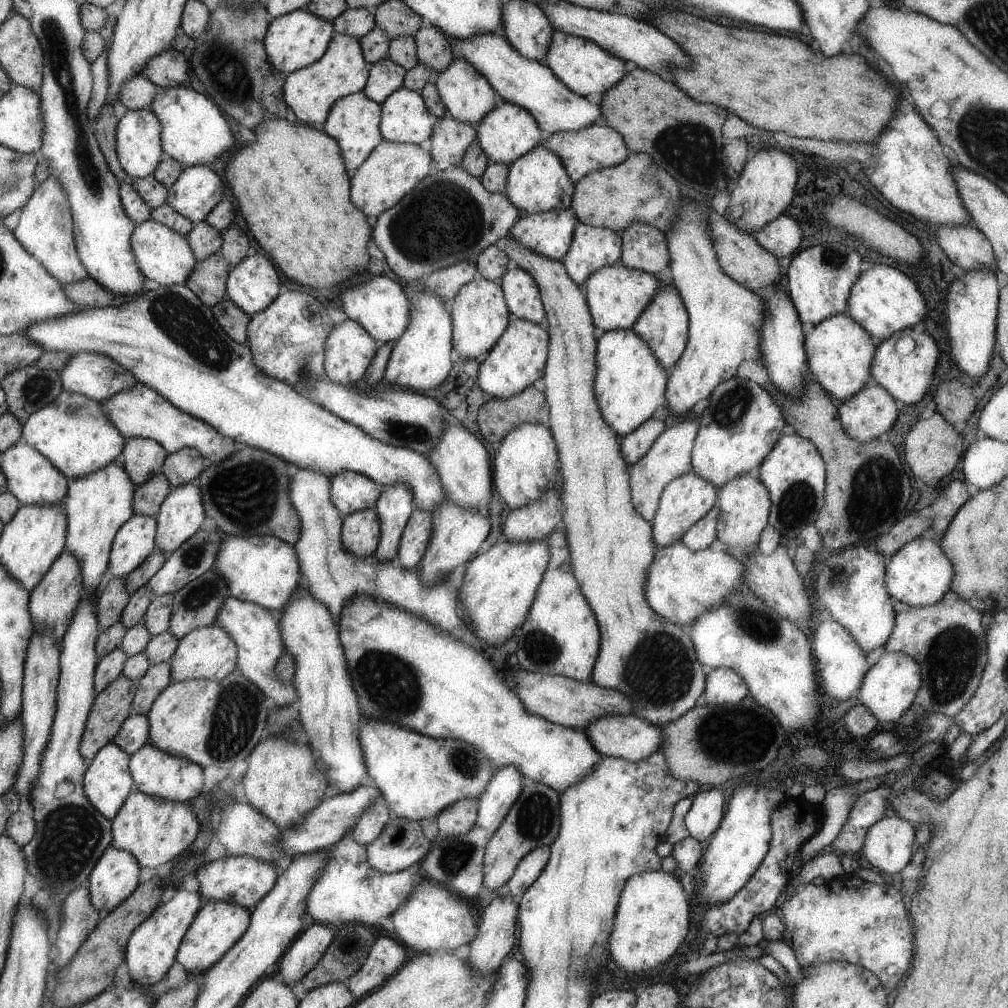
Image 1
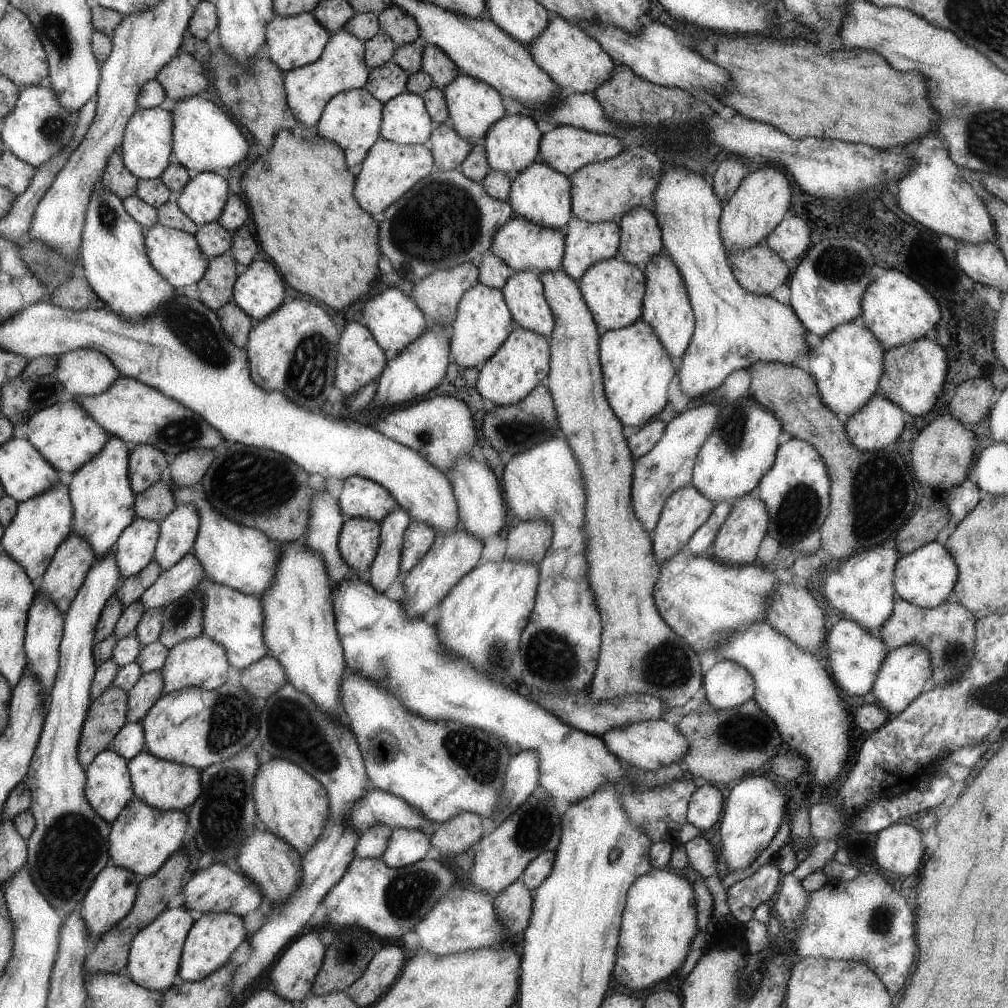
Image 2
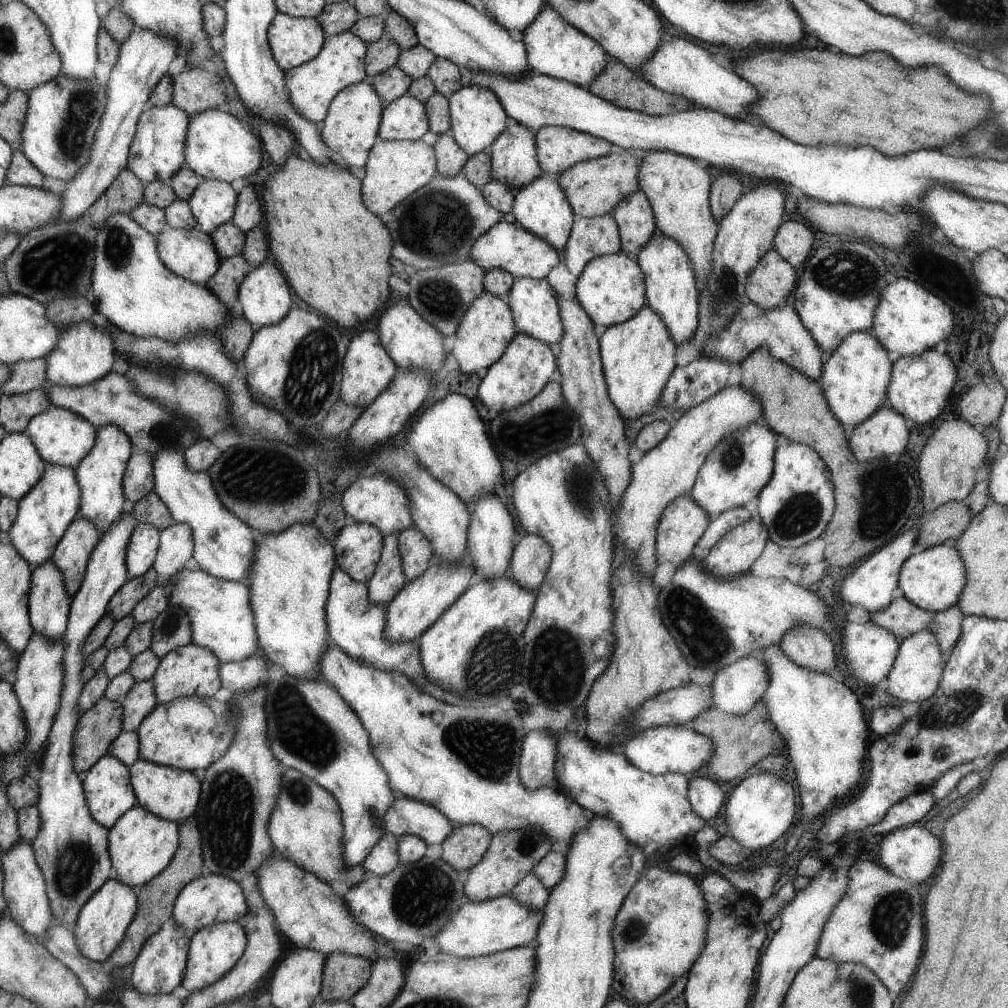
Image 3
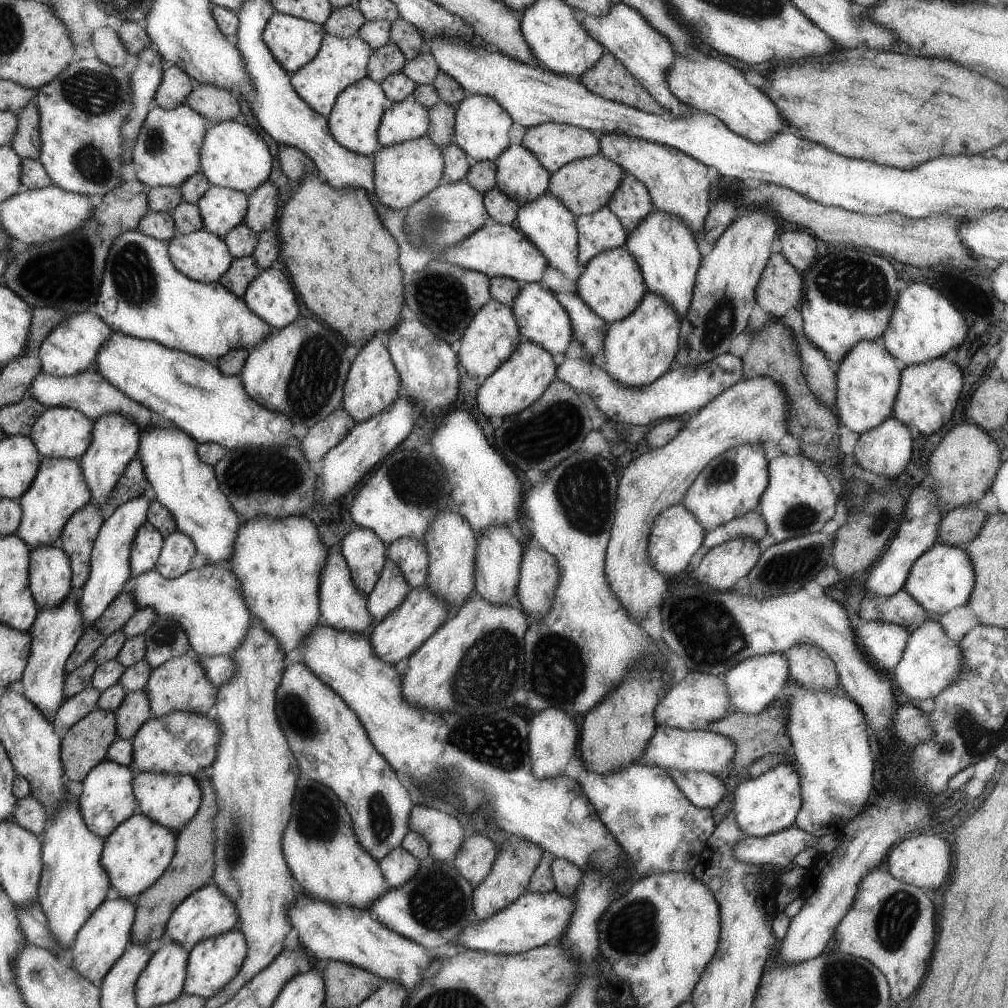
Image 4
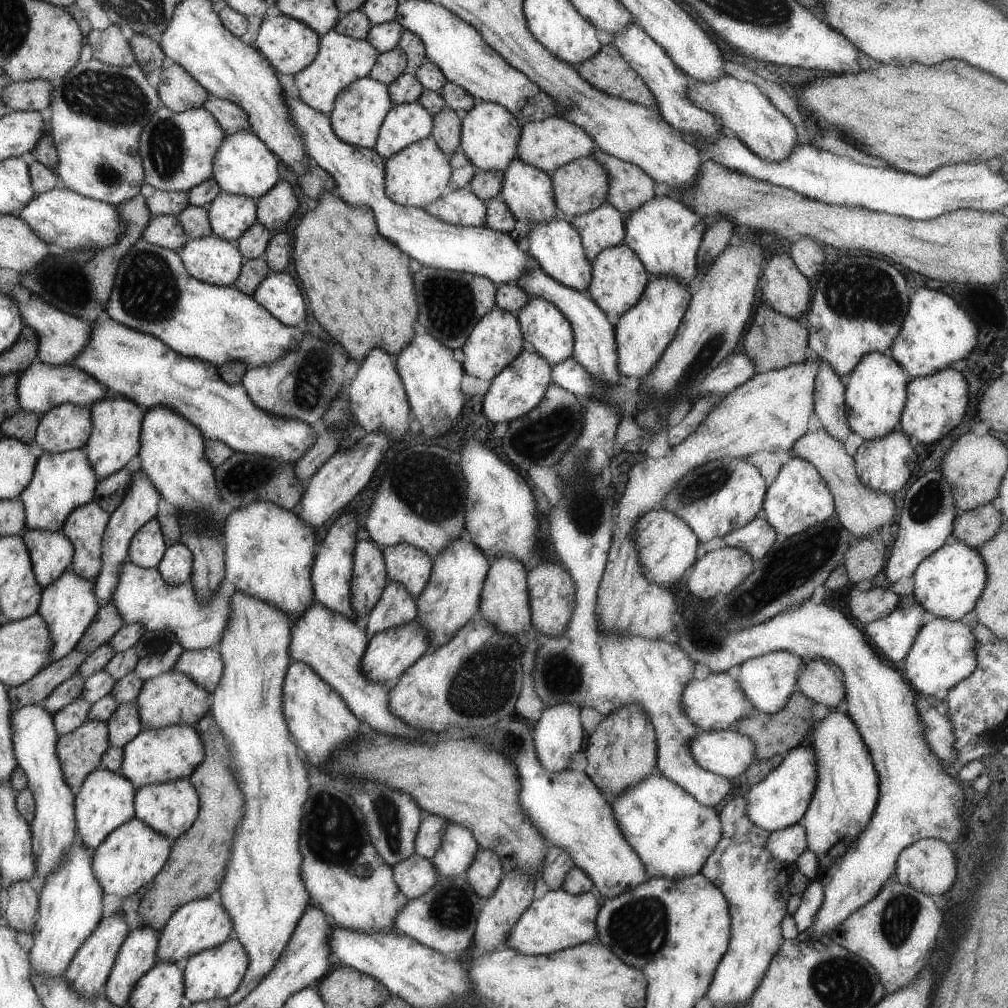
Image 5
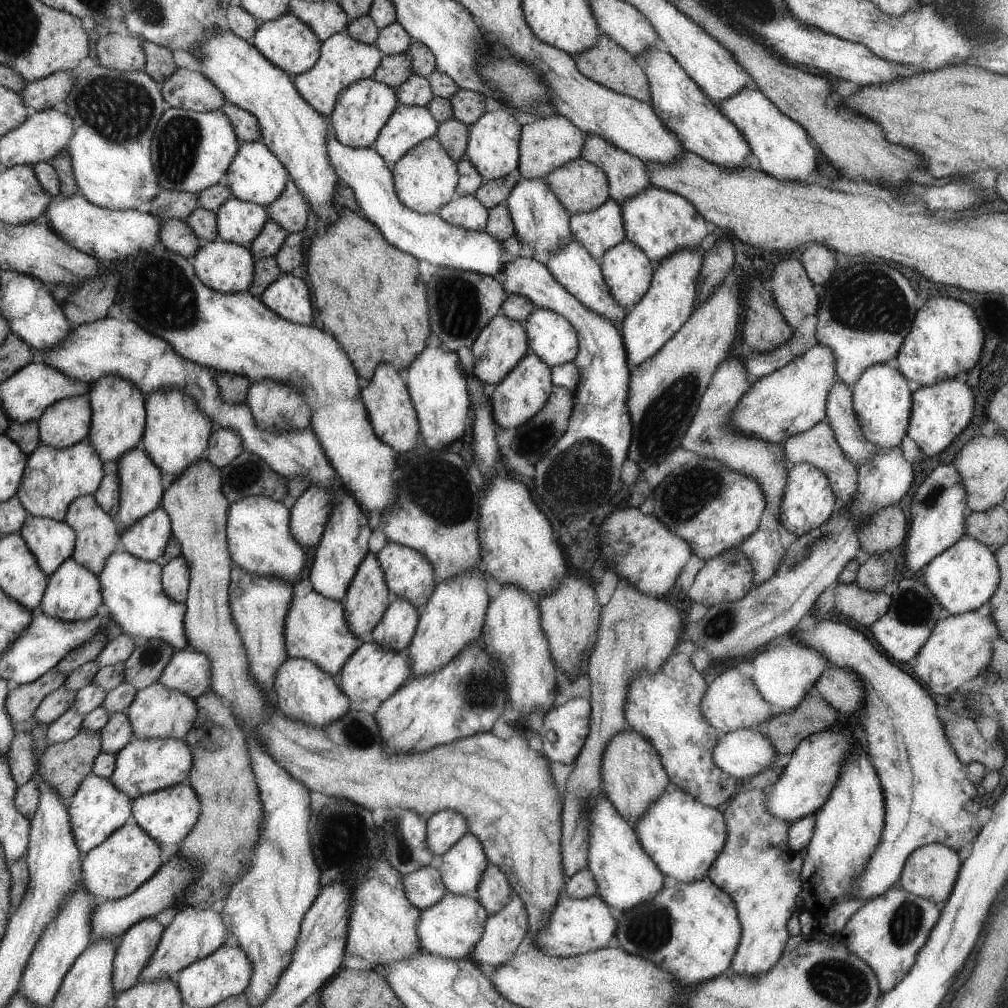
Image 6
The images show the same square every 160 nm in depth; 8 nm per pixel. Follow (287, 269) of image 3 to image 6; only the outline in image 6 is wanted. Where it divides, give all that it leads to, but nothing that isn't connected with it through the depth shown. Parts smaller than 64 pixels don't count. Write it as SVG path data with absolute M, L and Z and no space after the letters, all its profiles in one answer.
M346 208L339 210L338 216L334 224L328 221L320 228L320 232L328 230L324 236L316 236L312 250L308 250L308 276L312 298L316 298L316 318L352 354L360 378L370 381L380 362L388 362L403 372L426 348L430 336L426 286L420 280L418 260L390 246L360 212Z

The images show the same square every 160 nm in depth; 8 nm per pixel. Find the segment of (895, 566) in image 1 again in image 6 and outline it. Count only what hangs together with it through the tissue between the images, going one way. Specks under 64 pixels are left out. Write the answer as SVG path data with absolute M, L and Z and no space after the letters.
M968 534L938 554L923 572L924 586L928 586L940 608L947 610L950 615L978 610L992 598L1000 582L1000 568L993 549Z

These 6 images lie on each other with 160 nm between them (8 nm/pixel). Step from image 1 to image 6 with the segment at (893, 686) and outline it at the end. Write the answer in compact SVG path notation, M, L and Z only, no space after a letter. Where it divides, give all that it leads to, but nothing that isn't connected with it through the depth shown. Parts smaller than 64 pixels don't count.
M984 610L951 615L945 620L940 620L936 622L928 640L916 654L914 676L916 680L920 680L922 687L928 688L929 693L956 693L963 689L966 683L977 680L988 670L992 661L992 642L999 637L994 618L990 614L984 614Z

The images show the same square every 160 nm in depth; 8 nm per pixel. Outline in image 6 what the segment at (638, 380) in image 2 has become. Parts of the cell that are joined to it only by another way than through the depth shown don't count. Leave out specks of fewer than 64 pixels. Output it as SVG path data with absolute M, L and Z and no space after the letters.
M692 248L692 250L682 250L666 261L659 262L655 268L651 289L647 291L647 295L639 305L628 311L628 317L620 324L620 330L624 332L624 343L627 346L628 362L632 362L634 368L642 365L648 358L655 357L691 319L698 302L704 254L706 251L703 249Z

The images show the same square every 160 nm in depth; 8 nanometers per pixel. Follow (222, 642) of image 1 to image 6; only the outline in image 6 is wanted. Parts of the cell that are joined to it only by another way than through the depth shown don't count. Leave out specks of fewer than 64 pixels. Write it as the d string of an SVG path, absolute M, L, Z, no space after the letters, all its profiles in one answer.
M154 682L143 690L138 690L131 706L126 710L131 720L135 738L176 738L185 739L198 720L198 704L188 694L170 690L163 683Z

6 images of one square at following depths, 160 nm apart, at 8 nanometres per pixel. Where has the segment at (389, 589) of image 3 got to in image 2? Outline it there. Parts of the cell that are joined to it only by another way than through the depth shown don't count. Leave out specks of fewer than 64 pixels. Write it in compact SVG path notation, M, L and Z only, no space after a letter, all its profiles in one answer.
M398 506L382 522L382 544L366 576L380 594L400 576L403 538L411 521L408 512Z

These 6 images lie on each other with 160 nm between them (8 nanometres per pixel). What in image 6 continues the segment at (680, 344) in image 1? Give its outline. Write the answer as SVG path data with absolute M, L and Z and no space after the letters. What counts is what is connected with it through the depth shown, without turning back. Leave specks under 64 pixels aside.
M650 187L620 204L626 241L635 243L653 263L666 261L682 250L700 250L708 234L708 224L686 198L671 191Z

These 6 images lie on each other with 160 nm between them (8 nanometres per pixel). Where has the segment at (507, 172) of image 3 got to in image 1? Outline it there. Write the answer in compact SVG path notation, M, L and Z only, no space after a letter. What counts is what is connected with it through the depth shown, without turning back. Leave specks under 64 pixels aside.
M506 103L488 113L479 122L479 137L477 142L487 153L490 163L500 163L510 166L515 160L522 157L528 151L540 145L542 136L541 127L535 117L523 107L512 103Z

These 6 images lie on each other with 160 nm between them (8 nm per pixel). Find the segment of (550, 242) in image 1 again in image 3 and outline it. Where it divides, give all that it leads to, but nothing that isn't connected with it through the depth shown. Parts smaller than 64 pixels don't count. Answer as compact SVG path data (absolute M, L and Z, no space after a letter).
M503 219L493 229L480 237L472 249L471 256L482 269L502 268L518 278L546 279L548 274L562 261L562 256L546 239L539 238L511 219Z

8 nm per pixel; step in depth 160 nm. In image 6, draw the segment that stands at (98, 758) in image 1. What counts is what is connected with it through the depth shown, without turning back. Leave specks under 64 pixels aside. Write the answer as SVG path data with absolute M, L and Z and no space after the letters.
M96 774L88 776L79 791L69 800L71 826L80 850L84 854L91 853L99 845L103 845L116 830L127 825L132 819L133 804L131 796L119 790L110 778L100 778Z

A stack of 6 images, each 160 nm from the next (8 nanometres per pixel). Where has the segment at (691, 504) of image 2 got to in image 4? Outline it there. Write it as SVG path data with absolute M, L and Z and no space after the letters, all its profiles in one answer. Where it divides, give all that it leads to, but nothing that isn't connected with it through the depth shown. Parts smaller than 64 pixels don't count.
M678 504L664 510L654 520L654 526L652 526L650 538L648 538L648 555L652 568L670 579L678 578L679 574L688 568L692 556L703 544L706 534L703 524L686 506Z

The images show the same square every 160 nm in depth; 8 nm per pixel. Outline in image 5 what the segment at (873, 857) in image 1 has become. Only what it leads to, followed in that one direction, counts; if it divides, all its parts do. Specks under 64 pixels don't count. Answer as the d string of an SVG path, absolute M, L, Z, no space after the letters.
M922 839L906 847L897 858L895 877L903 885L909 885L921 893L940 896L948 892L956 880L954 852L940 839Z

